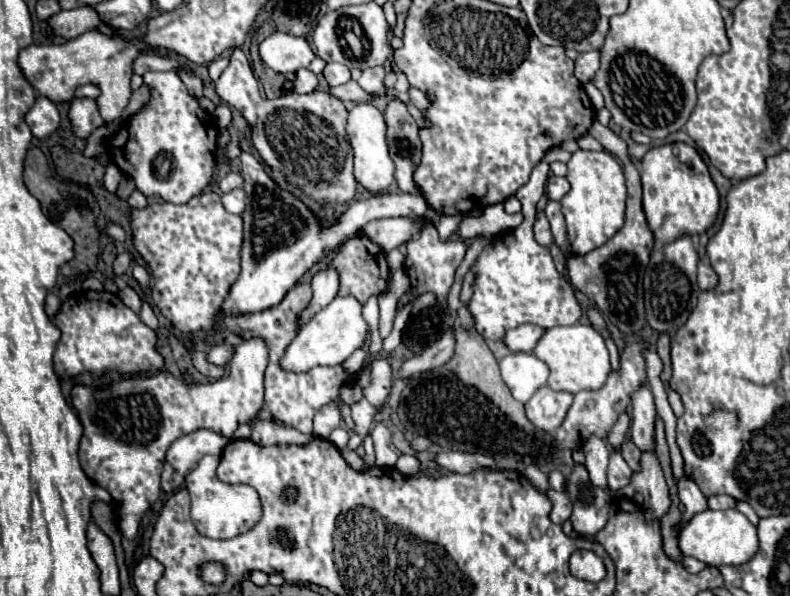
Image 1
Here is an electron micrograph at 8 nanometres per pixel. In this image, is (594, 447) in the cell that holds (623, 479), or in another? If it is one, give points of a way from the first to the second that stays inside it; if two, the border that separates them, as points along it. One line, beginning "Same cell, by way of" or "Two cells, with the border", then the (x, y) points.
Two cells, with the border (606, 487), (607, 471), (612, 451)

